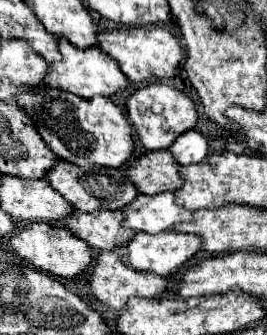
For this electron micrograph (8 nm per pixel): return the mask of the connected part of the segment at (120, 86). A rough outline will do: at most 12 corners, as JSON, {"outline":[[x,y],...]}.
{"outline":[[59,38],[45,84],[83,98],[129,88],[97,46]]}

